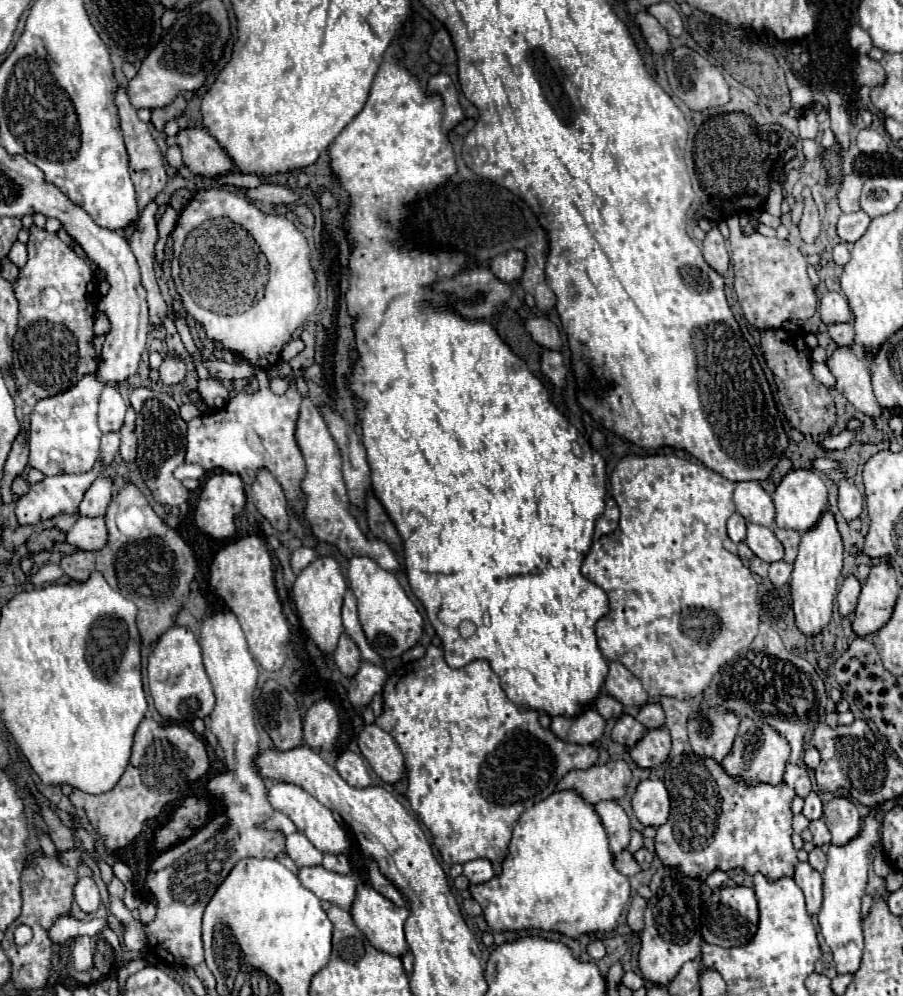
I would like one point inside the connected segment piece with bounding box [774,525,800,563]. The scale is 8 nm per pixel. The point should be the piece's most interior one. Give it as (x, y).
(789, 538)

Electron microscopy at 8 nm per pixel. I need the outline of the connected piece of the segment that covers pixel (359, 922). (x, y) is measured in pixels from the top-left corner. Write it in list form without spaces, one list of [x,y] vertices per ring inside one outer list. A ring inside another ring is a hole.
[[[360,885],[356,891],[356,899],[352,905],[352,919],[356,923],[356,927],[368,937],[368,941],[382,953],[394,955],[394,957],[402,957],[408,951],[408,943],[404,939],[404,921],[410,915],[402,915],[402,911],[388,901],[386,897],[382,897],[378,891],[374,891],[370,885]]]

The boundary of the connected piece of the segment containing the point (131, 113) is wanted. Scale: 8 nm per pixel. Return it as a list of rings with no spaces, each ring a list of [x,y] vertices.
[[[118,87],[118,91],[116,91],[116,107],[120,111],[120,127],[122,127],[126,149],[128,149],[128,155],[130,155],[130,175],[132,175],[132,181],[134,181],[134,187],[136,187],[138,205],[140,205],[140,209],[144,209],[146,203],[152,201],[166,187],[168,177],[166,177],[166,171],[164,171],[164,157],[162,157],[154,137],[150,135],[148,125],[138,119],[136,109],[128,101],[124,87]]]

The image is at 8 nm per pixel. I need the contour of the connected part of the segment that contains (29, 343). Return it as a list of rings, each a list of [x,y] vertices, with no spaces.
[[[30,227],[28,263],[20,269],[20,277],[14,283],[14,293],[20,303],[18,331],[14,335],[14,371],[16,371],[16,417],[20,421],[20,433],[12,443],[12,451],[4,465],[2,477],[2,503],[12,503],[14,495],[10,485],[28,465],[28,427],[30,413],[40,399],[68,391],[78,383],[78,377],[94,373],[98,367],[94,351],[94,311],[96,289],[88,263],[64,245],[56,233]]]

